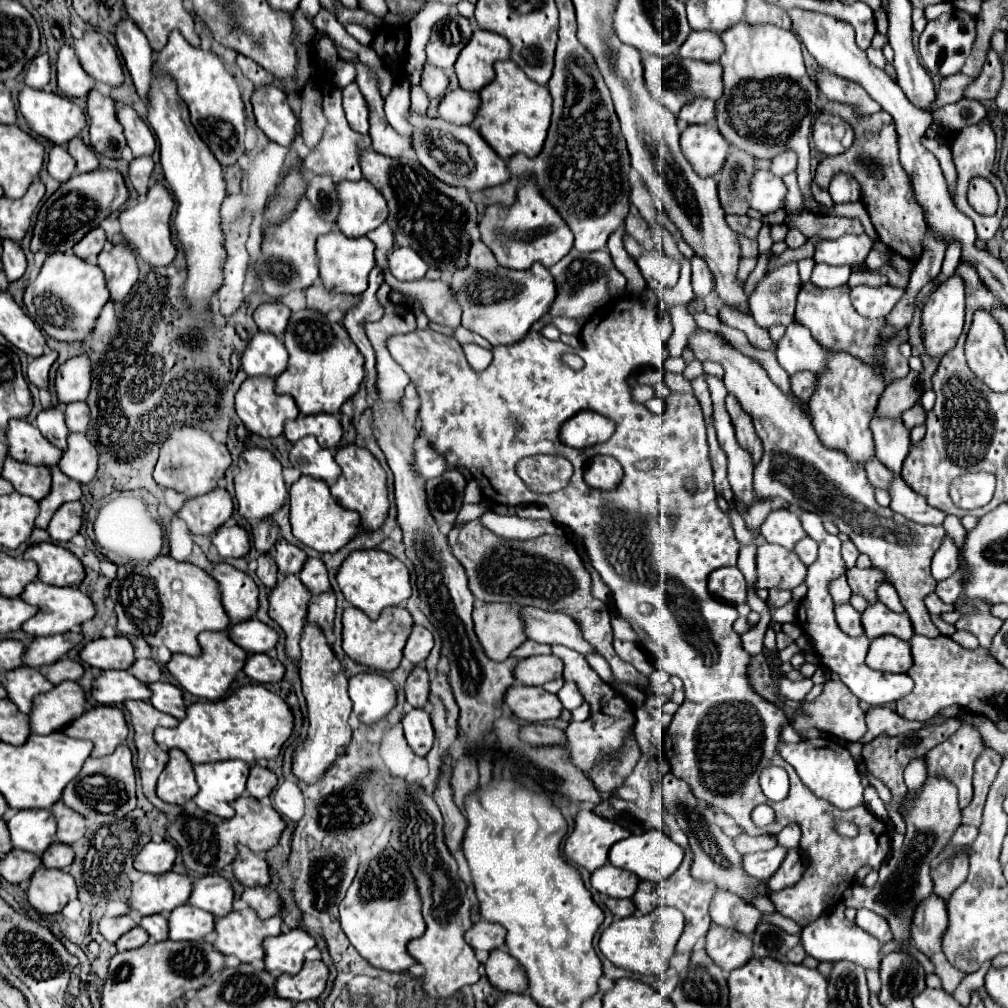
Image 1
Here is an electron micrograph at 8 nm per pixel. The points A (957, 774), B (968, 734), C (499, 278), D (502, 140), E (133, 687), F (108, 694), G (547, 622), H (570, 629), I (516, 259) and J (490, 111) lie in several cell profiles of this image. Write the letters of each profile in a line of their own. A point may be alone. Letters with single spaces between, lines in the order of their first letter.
A B
C
D J
E F
G H
I

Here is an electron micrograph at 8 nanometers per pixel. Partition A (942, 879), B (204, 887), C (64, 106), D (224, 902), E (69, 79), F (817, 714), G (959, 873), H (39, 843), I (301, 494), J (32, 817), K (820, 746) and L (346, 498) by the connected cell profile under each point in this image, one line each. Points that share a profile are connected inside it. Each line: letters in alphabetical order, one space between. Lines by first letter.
A G
B D
C
E
F
H J
I
K
L

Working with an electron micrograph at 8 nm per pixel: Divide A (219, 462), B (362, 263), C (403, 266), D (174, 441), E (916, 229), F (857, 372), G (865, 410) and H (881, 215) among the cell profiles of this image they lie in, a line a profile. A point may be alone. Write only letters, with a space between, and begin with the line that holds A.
A D
B
C
E H
F G

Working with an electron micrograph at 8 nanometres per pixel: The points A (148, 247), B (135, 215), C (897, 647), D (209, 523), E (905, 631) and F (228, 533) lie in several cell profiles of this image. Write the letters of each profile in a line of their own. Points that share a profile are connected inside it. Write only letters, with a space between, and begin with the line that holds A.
A B
C
D
E
F

